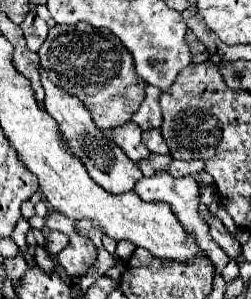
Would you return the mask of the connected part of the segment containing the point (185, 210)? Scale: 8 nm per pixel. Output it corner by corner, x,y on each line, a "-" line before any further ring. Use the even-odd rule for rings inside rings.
160,171
160,173
152,175
152,177
142,177
142,179
136,183
134,191
138,193
140,199
144,199
144,201
148,201
148,203
156,203
156,201
168,203
168,205
172,207
172,211
178,215
178,219
180,219
180,223
184,225
184,229
192,229
192,235
196,237
196,245
200,245
200,249
204,249
204,253
208,253
208,259
212,261
216,273
218,273
218,275
222,273
222,269
228,265
230,259
228,259
228,255
216,245
216,241
212,241
210,231
208,231
208,225
200,219
200,215
198,215
198,211
196,211
196,209
198,209
198,185
196,185
196,181
194,181
192,177
180,177
180,179
176,179
176,177
172,177
168,171

